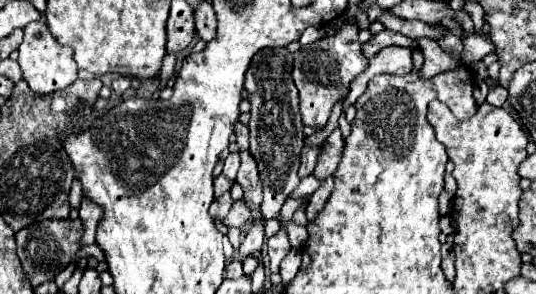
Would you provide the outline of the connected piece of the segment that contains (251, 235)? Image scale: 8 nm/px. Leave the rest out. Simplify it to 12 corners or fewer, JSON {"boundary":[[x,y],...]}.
{"boundary":[[263,219],[255,221],[237,249],[241,257],[261,251]]}

